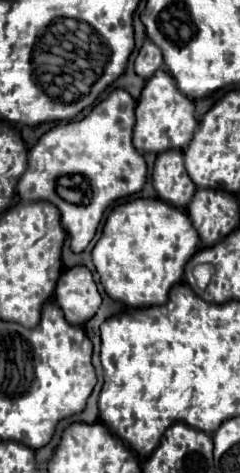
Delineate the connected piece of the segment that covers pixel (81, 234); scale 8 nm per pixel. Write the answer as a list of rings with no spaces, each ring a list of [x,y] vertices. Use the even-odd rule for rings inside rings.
[[[115,89],[107,99],[97,103],[85,119],[77,123],[63,123],[49,129],[29,151],[29,167],[17,183],[17,193],[23,201],[49,201],[59,207],[61,223],[71,235],[71,249],[83,251],[95,237],[97,227],[105,211],[121,197],[133,195],[143,189],[147,179],[147,165],[143,155],[131,143],[131,131],[135,125],[135,99],[125,89]],[[79,173],[91,185],[93,197],[89,203],[69,203],[55,191],[55,181],[63,175]]]

